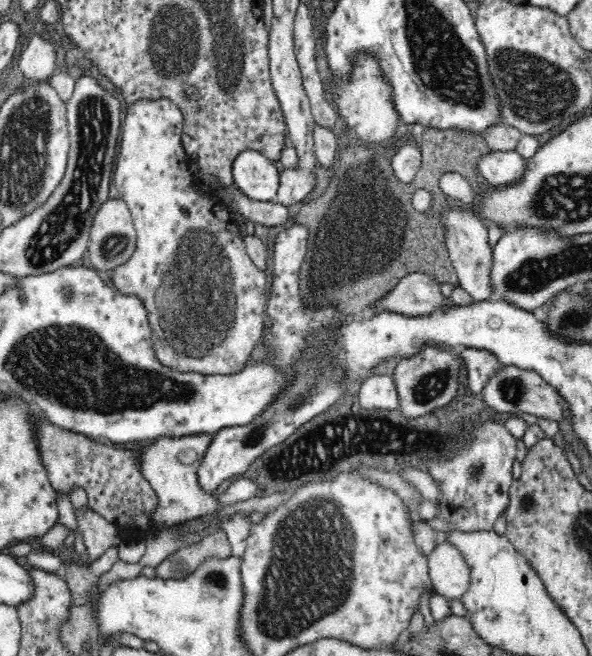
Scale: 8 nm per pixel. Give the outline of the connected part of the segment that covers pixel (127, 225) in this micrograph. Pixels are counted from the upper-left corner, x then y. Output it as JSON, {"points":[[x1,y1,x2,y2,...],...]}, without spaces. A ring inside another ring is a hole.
{"points":[[111,199,99,210,92,225,90,244,87,248,89,258,96,270,102,270,102,272,115,271,133,257,136,249,137,232,129,206,121,199]]}

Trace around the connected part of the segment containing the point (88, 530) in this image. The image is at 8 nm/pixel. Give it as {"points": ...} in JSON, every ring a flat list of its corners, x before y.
{"points":[[93,511,87,512,85,515,82,515,82,513,76,513,76,515,92,562,96,562,110,544,120,543,117,538,116,525,104,520]]}

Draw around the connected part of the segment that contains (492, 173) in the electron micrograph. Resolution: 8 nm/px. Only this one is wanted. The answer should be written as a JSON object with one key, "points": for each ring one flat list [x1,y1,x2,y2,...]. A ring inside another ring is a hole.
{"points":[[517,150,510,152,493,151,481,158,481,175,487,179,488,187,499,190,510,188,524,180,527,159]]}

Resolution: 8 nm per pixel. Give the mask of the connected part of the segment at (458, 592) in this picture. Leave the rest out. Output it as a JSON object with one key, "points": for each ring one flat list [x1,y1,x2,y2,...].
{"points":[[448,538,429,554,430,577,437,594,463,600,472,582,472,568,464,553]]}

